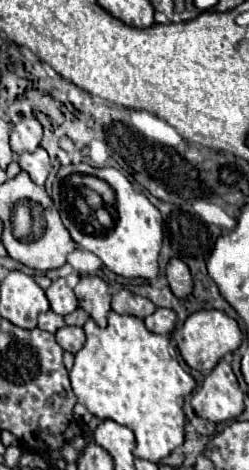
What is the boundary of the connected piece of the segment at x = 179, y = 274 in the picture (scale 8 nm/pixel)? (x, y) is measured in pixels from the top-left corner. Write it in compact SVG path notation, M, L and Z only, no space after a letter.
M173 258L167 264L167 280L169 280L169 288L177 298L185 298L193 292L193 280L189 274L189 268L183 260Z

